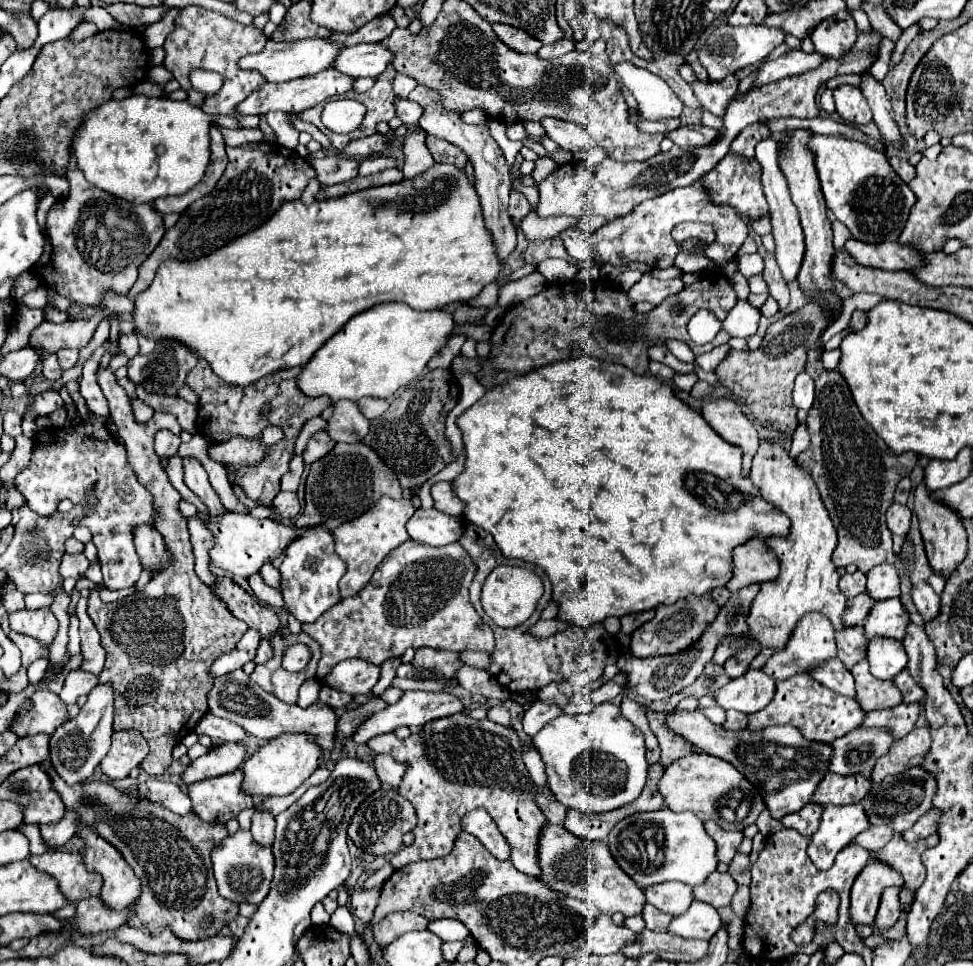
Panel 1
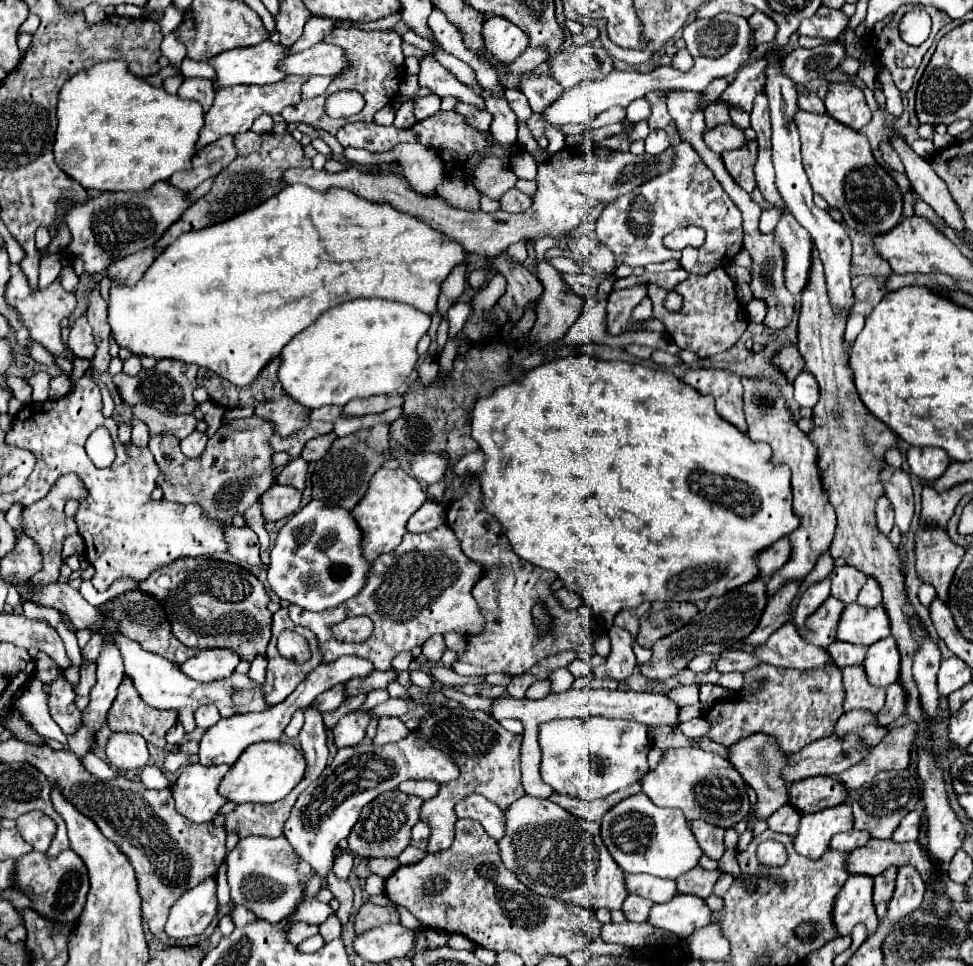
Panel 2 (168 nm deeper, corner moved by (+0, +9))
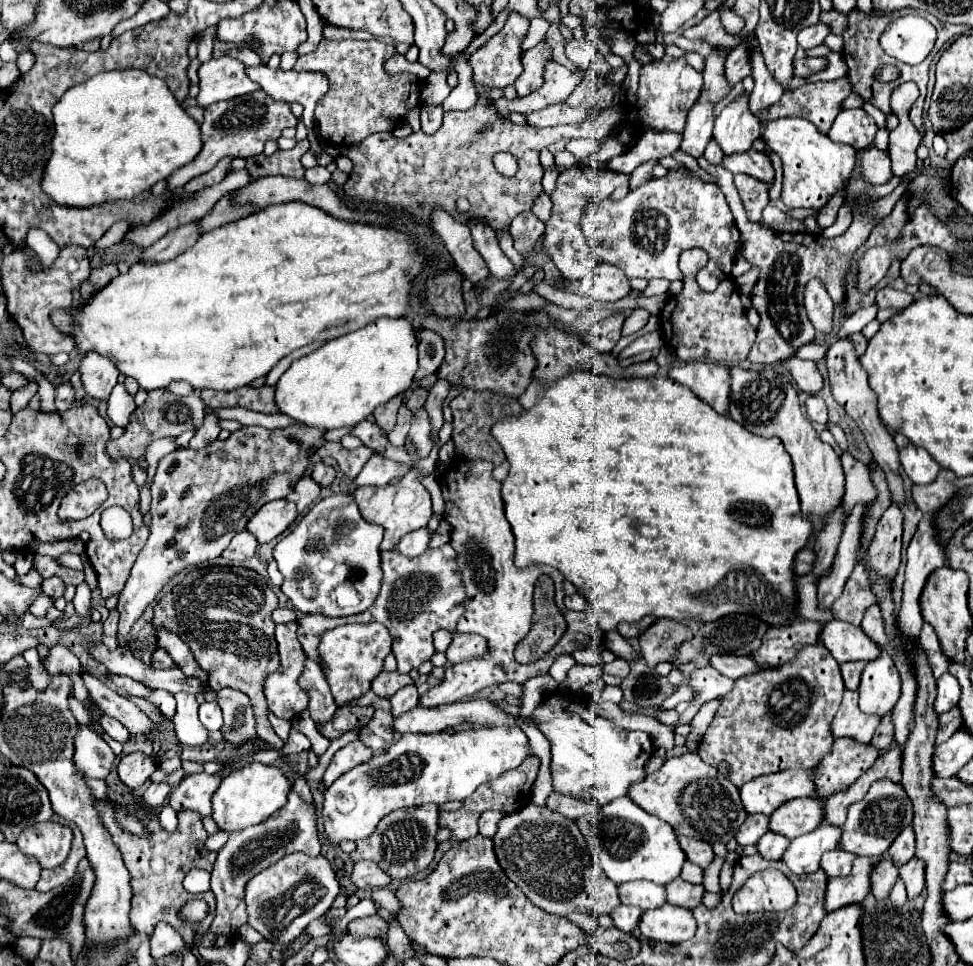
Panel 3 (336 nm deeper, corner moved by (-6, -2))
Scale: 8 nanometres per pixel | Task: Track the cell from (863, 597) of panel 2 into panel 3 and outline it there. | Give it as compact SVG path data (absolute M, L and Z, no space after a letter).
M872 605L872 609L866 609L864 619L862 619L862 629L882 649L888 647L888 639L886 639L886 633L884 633L884 623L882 623L882 615L880 615L880 607L878 605Z

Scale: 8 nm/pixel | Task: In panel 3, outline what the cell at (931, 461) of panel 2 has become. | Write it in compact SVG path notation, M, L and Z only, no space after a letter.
M908 445L900 451L900 465L916 485L932 483L936 479L936 473L940 473L942 469L924 449L916 445Z

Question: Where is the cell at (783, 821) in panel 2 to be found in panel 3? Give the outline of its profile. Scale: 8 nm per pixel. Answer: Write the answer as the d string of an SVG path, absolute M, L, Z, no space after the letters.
M768 831L758 841L758 853L766 859L780 859L788 845L790 845L788 837L780 837L780 833Z

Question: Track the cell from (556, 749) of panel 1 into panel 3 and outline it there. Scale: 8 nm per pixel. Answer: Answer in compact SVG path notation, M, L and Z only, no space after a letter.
M552 695L538 709L538 729L546 735L552 749L552 785L554 791L594 801L596 805L612 803L628 793L628 785L646 777L646 763L654 753L654 745L644 731L626 731L612 721L595 715L567 695Z

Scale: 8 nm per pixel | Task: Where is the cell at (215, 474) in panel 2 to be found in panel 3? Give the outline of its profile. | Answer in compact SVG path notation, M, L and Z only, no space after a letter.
M242 427L234 431L226 441L212 441L206 449L194 451L194 449L176 449L168 453L164 459L160 459L154 483L152 483L152 525L150 525L150 537L140 551L130 579L124 587L124 591L118 597L118 647L128 649L128 639L132 625L144 609L160 595L162 587L178 575L184 567L192 563L202 563L214 557L220 557L220 553L228 547L232 537L246 529L248 517L254 517L254 513L274 499L284 499L296 485L296 481L302 477L306 465L308 465L308 449L322 445L322 429L316 427L286 427L286 429L266 429L266 427Z

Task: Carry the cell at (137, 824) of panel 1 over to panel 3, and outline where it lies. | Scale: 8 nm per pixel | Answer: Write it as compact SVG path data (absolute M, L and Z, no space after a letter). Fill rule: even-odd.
M96 799L94 801L94 809L100 815L102 825L108 829L108 833L112 835L112 841L116 843L116 847L122 851L124 857L124 865L132 875L132 889L134 889L134 897L132 897L132 911L130 911L130 921L134 925L134 929L138 933L144 935L152 935L154 927L164 921L168 925L172 925L184 939L186 947L194 945L194 935L204 935L208 933L208 923L206 925L196 925L194 929L190 925L184 925L178 919L178 909L188 901L194 899L196 895L186 891L182 881L186 877L186 873L190 873L192 869L204 869L204 871L212 871L212 865L216 861L216 851L208 851L204 847L204 841L208 839L206 829L202 827L202 821L198 817L198 813L194 811L178 811L178 827L176 831L166 831L162 829L158 817L154 813L150 813L148 809L144 809L144 805L138 803L130 803L130 805L122 805L122 803L114 803L114 801L102 801ZM114 807L122 807L126 809L128 815L134 815L140 823L146 825L148 829L148 837L140 837L134 835L126 829L120 827L120 823L116 821L112 809Z

